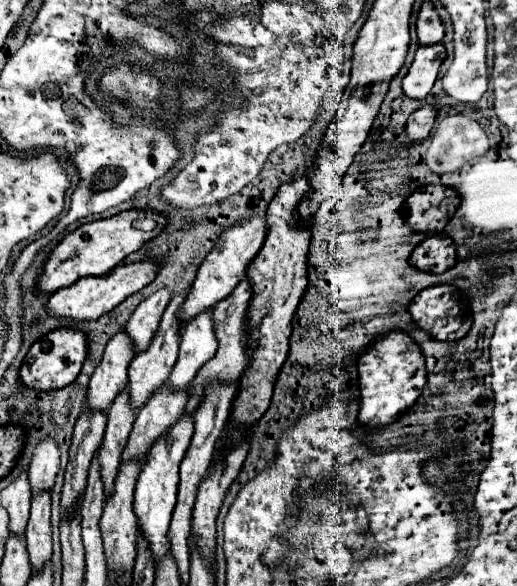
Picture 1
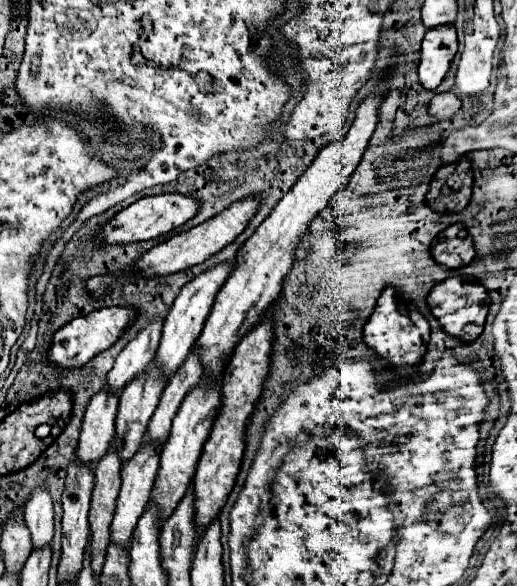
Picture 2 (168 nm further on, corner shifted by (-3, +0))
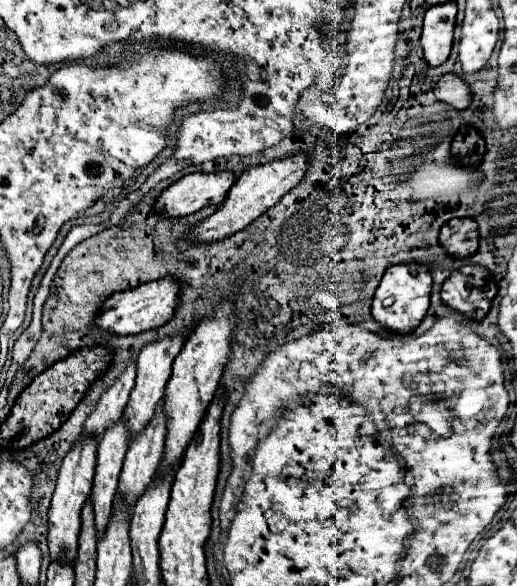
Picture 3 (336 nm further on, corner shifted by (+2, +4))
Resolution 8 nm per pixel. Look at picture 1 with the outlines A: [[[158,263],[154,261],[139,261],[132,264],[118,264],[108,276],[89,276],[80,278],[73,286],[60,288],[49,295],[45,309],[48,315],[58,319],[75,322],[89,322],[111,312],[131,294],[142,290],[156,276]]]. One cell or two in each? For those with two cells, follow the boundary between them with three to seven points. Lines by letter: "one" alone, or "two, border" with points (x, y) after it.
A: one

